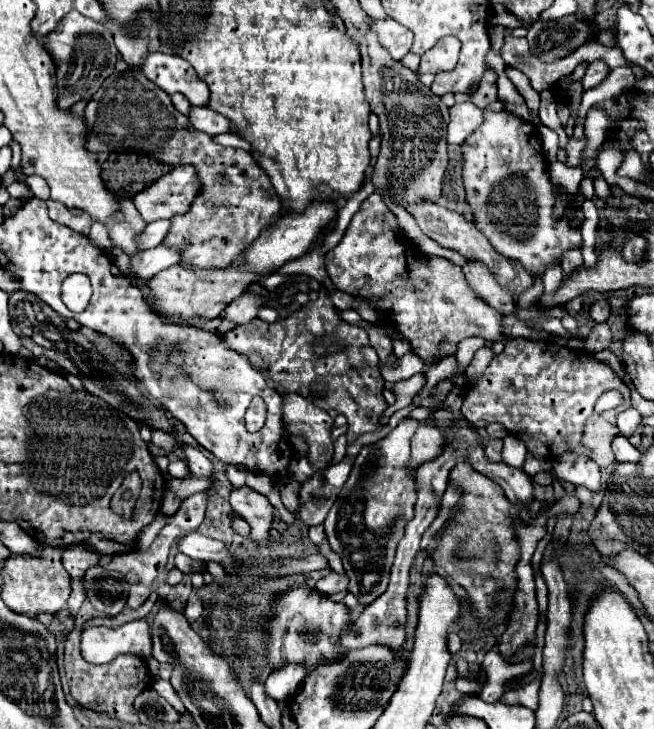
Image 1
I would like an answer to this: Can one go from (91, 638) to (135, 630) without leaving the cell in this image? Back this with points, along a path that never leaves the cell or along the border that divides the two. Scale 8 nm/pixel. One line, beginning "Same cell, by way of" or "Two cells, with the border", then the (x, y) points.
Same cell, by way of (92, 643), (117, 643)

